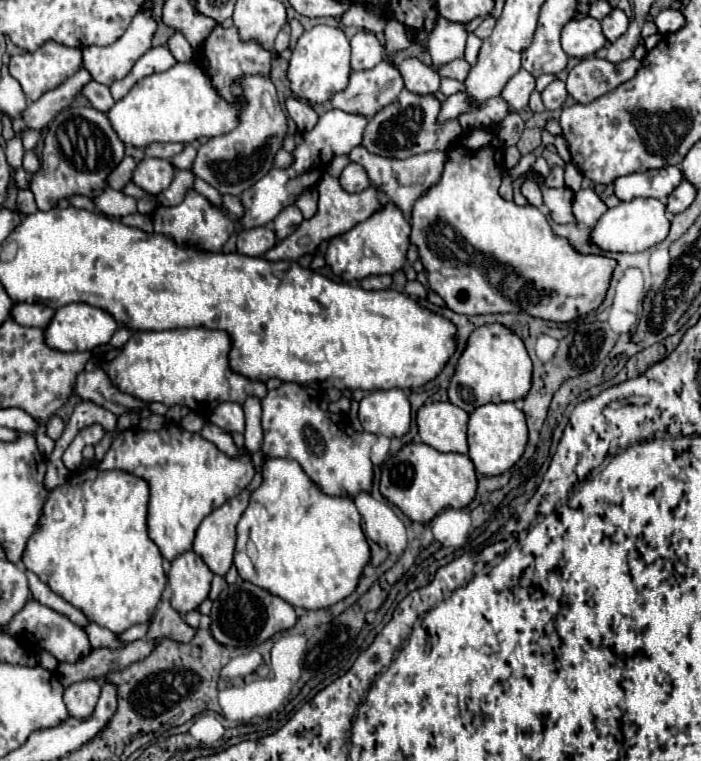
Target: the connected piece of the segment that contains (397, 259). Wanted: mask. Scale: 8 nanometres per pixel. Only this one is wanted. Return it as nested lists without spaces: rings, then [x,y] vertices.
[[[386,203],[382,211],[354,225],[350,231],[332,237],[328,241],[324,257],[332,267],[334,275],[338,275],[344,281],[360,281],[370,275],[392,275],[400,271],[406,263],[408,247],[410,247],[410,223],[404,219],[402,211],[394,203]]]

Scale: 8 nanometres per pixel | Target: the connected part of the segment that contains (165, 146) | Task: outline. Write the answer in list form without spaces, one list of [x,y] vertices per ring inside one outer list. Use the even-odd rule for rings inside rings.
[[[150,143],[144,153],[146,157],[160,157],[160,159],[172,159],[182,151],[182,143]]]

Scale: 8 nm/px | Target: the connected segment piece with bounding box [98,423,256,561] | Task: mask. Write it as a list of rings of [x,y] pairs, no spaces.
[[[174,423],[164,425],[160,431],[128,429],[120,433],[98,469],[122,469],[148,481],[148,533],[168,561],[190,551],[202,519],[236,497],[256,473],[250,455],[228,457],[200,433],[190,433]]]

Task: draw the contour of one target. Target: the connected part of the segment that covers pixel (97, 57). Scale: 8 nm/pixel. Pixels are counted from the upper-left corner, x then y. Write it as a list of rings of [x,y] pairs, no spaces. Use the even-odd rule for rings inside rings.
[[[144,11],[144,13],[138,13],[130,27],[126,29],[126,33],[114,41],[112,45],[108,47],[84,47],[82,49],[82,55],[84,55],[84,67],[90,71],[90,75],[94,77],[94,80],[110,87],[116,79],[124,79],[132,65],[150,49],[150,43],[152,43],[152,35],[156,31],[156,21],[152,19],[152,13],[150,11]]]

